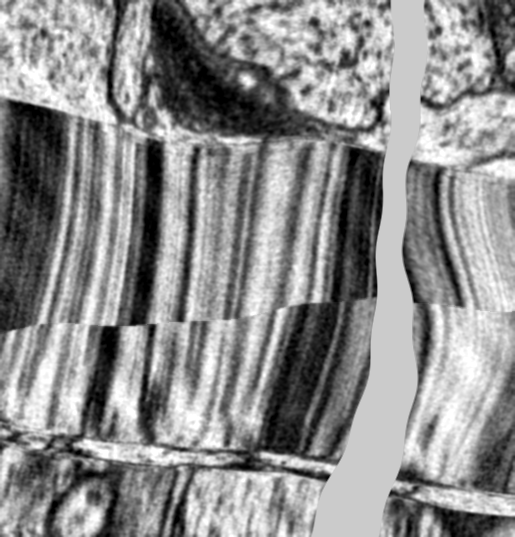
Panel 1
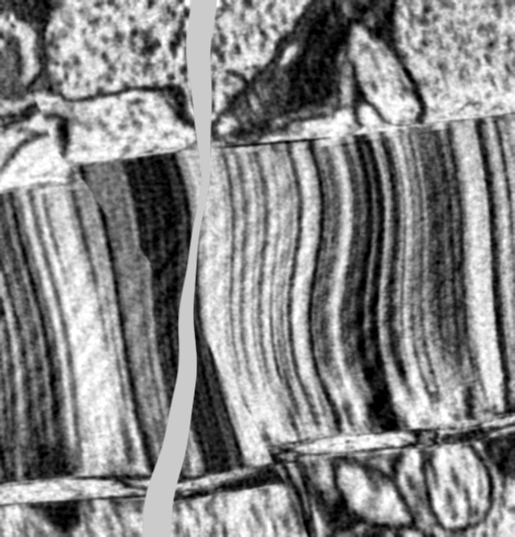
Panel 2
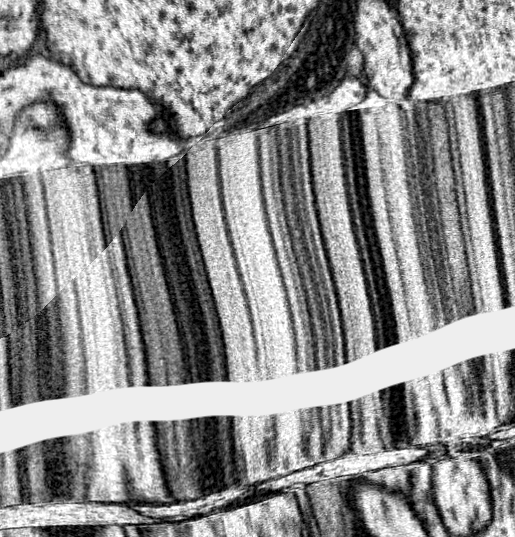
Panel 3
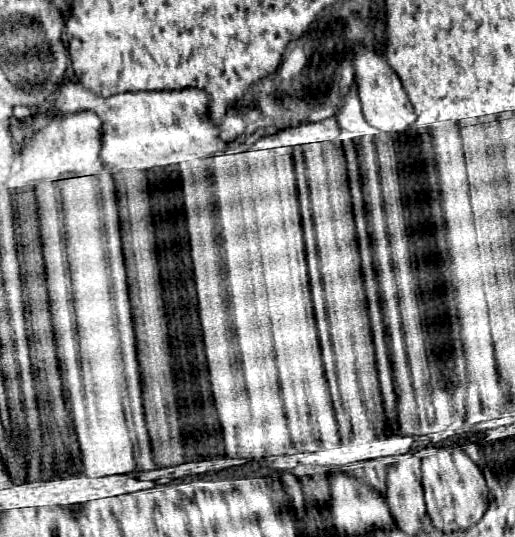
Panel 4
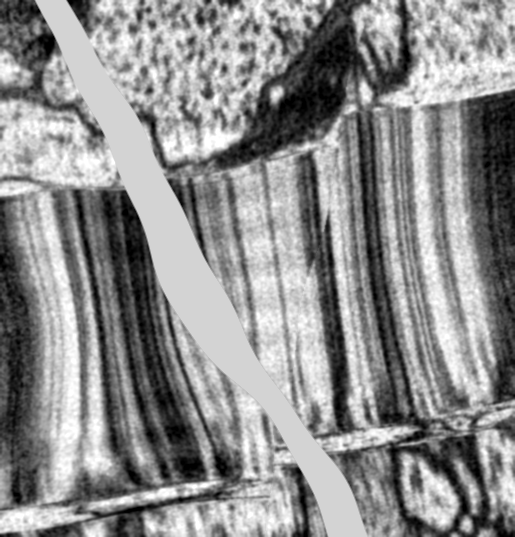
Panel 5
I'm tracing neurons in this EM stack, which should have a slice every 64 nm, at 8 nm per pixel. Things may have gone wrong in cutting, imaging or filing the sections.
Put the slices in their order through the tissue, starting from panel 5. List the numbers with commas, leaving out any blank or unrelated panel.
5, 1, 3, 2, 4

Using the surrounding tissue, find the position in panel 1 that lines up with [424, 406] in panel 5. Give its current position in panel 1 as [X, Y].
[72, 423]

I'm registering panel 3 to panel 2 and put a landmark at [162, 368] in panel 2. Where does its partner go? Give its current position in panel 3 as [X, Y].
[178, 330]

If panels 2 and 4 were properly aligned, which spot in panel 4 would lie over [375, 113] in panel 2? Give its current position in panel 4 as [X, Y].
[363, 118]

